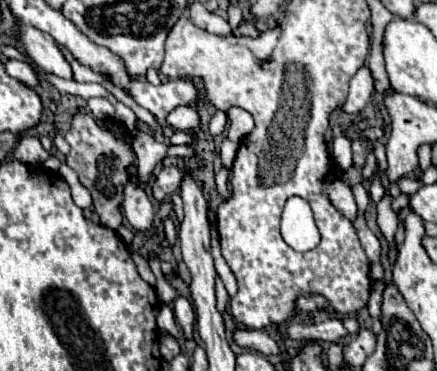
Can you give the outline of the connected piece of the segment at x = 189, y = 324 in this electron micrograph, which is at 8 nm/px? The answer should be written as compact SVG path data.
M177 297L175 303L173 303L173 313L175 313L177 323L183 329L185 339L191 339L191 335L193 335L193 323L195 323L195 309L193 309L193 305L191 305L189 299Z

